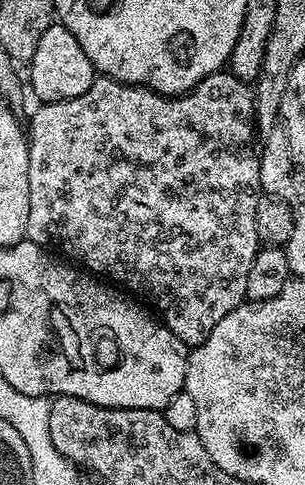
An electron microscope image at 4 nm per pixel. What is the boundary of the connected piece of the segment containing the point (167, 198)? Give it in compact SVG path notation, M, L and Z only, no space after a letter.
M222 69L216 71L213 75L208 75L206 79L199 81L199 85L195 85L190 91L185 92L184 95L160 95L158 91L153 91L149 87L134 85L132 83L121 83L117 79L110 79L108 77L97 77L94 78L91 89L87 89L87 93L83 93L79 97L68 99L67 101L59 101L58 103L41 103L38 108L38 111L33 115L33 124L28 124L27 127L27 138L29 141L27 185L31 189L31 197L29 198L31 201L31 213L27 213L27 229L25 230L28 242L37 243L43 248L48 248L50 246L49 243L54 243L62 251L62 253L60 252L62 256L70 255L70 257L65 257L68 257L70 260L78 259L78 261L73 261L80 264L86 272L92 273L97 277L104 277L106 280L114 279L114 281L109 281L112 281L114 284L122 283L123 286L130 287L130 289L125 289L132 292L134 296L142 297L141 295L146 295L157 306L158 312L156 311L156 314L160 316L165 326L171 329L171 333L175 333L175 337L179 337L179 341L185 343L186 348L192 349L199 346L203 341L207 341L211 329L215 329L215 325L219 325L219 321L223 321L223 317L227 317L227 313L231 313L236 307L240 307L242 303L246 302L247 273L250 272L251 263L255 261L259 250L259 240L257 238L257 230L255 229L255 213L257 212L257 201L261 198L263 192L261 190L261 161L258 152L256 150L253 152L253 139L255 140L253 87L246 80L235 77L232 71L228 69Z

